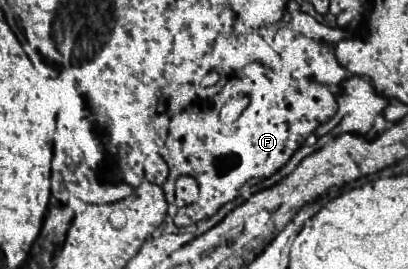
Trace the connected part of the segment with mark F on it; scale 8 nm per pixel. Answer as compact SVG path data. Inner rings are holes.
M264 26L260 28L260 34L280 54L284 64L280 72L268 70L260 64L248 64L242 70L242 76L229 78L221 91L212 100L202 104L202 108L198 104L192 104L170 120L170 136L166 138L162 150L162 160L170 168L170 180L188 174L200 184L200 200L196 204L180 208L174 216L174 224L178 228L186 228L192 222L216 214L220 206L242 196L252 182L274 174L288 162L292 152L304 144L308 134L312 134L320 124L330 120L338 110L336 96L330 88L342 82L346 70L336 62L334 46L314 42L302 34L296 34L290 26Z

